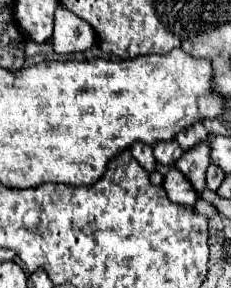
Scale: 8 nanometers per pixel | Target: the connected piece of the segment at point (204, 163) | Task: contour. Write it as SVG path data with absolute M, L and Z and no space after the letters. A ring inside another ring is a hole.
M201 142L193 150L185 152L179 162L175 162L175 168L185 174L185 178L195 186L195 192L201 194L205 188L205 170L211 164L209 160L209 142Z

